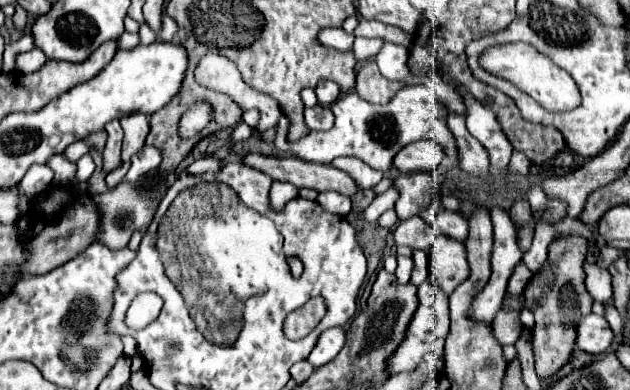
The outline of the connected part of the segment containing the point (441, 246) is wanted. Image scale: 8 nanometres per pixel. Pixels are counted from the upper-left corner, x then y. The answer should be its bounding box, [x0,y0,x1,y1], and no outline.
[429,234,469,296]

